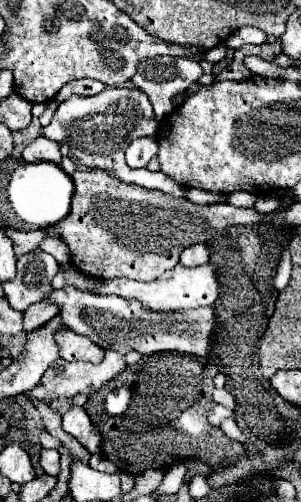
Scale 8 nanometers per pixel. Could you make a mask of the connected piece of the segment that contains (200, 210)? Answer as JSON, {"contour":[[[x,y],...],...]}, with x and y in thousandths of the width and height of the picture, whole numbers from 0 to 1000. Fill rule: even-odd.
{"contour":[[[302,337],[302,341],[249,341],[236,349],[249,365],[249,388],[236,404],[229,428],[176,448],[176,460],[209,472],[209,480],[236,496],[236,524],[262,540],[322,552],[322,556],[375,556],[422,552],[449,560],[508,560],[548,540],[575,536],[595,524],[608,496],[648,484],[688,484],[721,464],[754,464],[767,448],[834,448],[874,440],[887,428],[860,428],[847,416],[794,416],[761,404],[728,408],[648,408],[615,392],[555,392],[555,384],[475,376],[462,369],[402,365],[375,349]]]}

